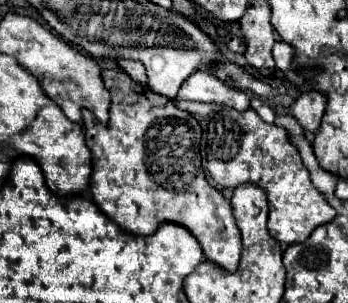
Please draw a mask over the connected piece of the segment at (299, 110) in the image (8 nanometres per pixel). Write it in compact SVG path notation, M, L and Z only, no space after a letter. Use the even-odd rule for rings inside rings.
M304 92L300 98L288 108L288 112L298 120L304 132L316 134L320 128L320 120L324 114L324 96L320 92Z

